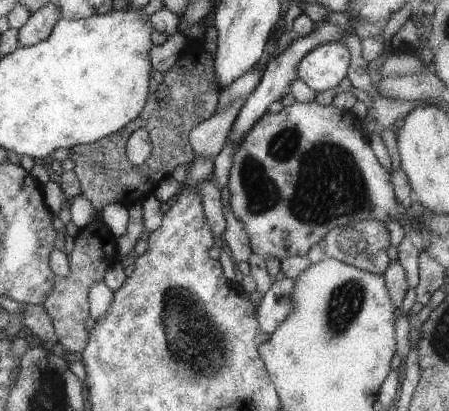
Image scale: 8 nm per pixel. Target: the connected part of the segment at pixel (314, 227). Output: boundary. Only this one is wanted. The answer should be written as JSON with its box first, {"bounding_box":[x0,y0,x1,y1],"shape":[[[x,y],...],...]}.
{"bounding_box":[227,101,405,260],"shape":[[[316,101],[307,103],[293,102],[286,105],[278,113],[273,114],[266,111],[262,113],[258,120],[246,132],[240,143],[236,144],[232,155],[232,166],[227,178],[227,188],[229,190],[229,206],[236,218],[244,225],[244,230],[248,235],[251,252],[259,254],[262,258],[272,256],[276,260],[284,260],[286,257],[301,256],[304,257],[308,249],[318,242],[321,242],[323,236],[333,228],[344,226],[349,222],[362,219],[378,219],[384,222],[387,218],[400,222],[405,216],[405,208],[399,205],[395,199],[391,185],[389,169],[382,168],[372,149],[366,143],[366,138],[362,134],[360,120],[357,119],[349,110],[338,109],[332,105],[320,105]]]}

